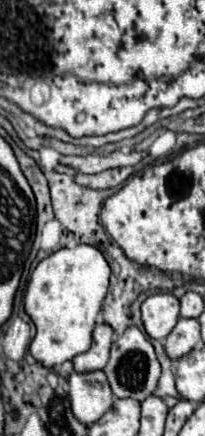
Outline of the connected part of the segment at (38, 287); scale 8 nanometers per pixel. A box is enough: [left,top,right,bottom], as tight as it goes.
[25,244,111,368]

